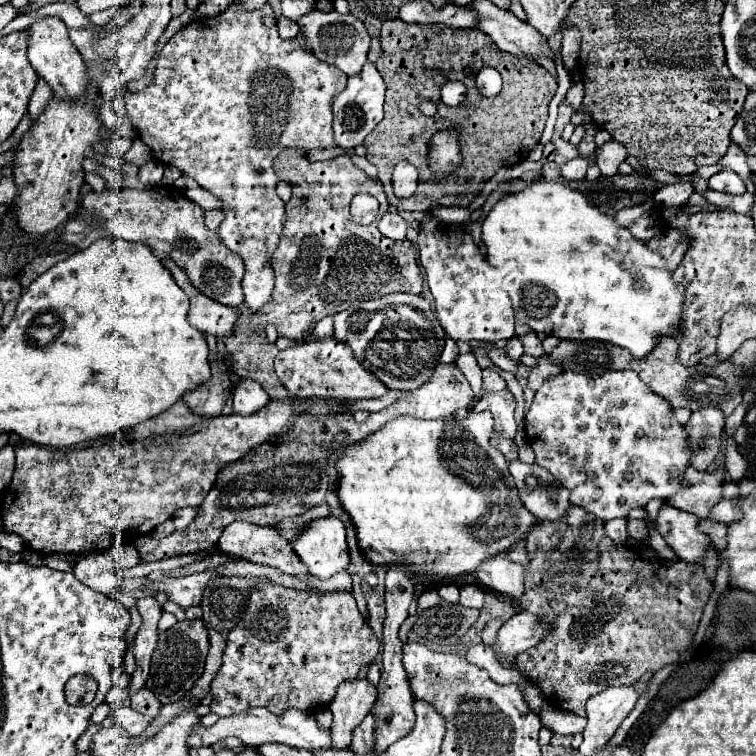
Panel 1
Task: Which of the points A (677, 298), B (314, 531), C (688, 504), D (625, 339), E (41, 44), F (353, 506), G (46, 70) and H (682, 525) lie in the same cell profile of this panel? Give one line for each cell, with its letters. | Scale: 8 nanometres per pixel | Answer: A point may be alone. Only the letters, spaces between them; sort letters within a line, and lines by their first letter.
A D
B
C
E G
F
H

